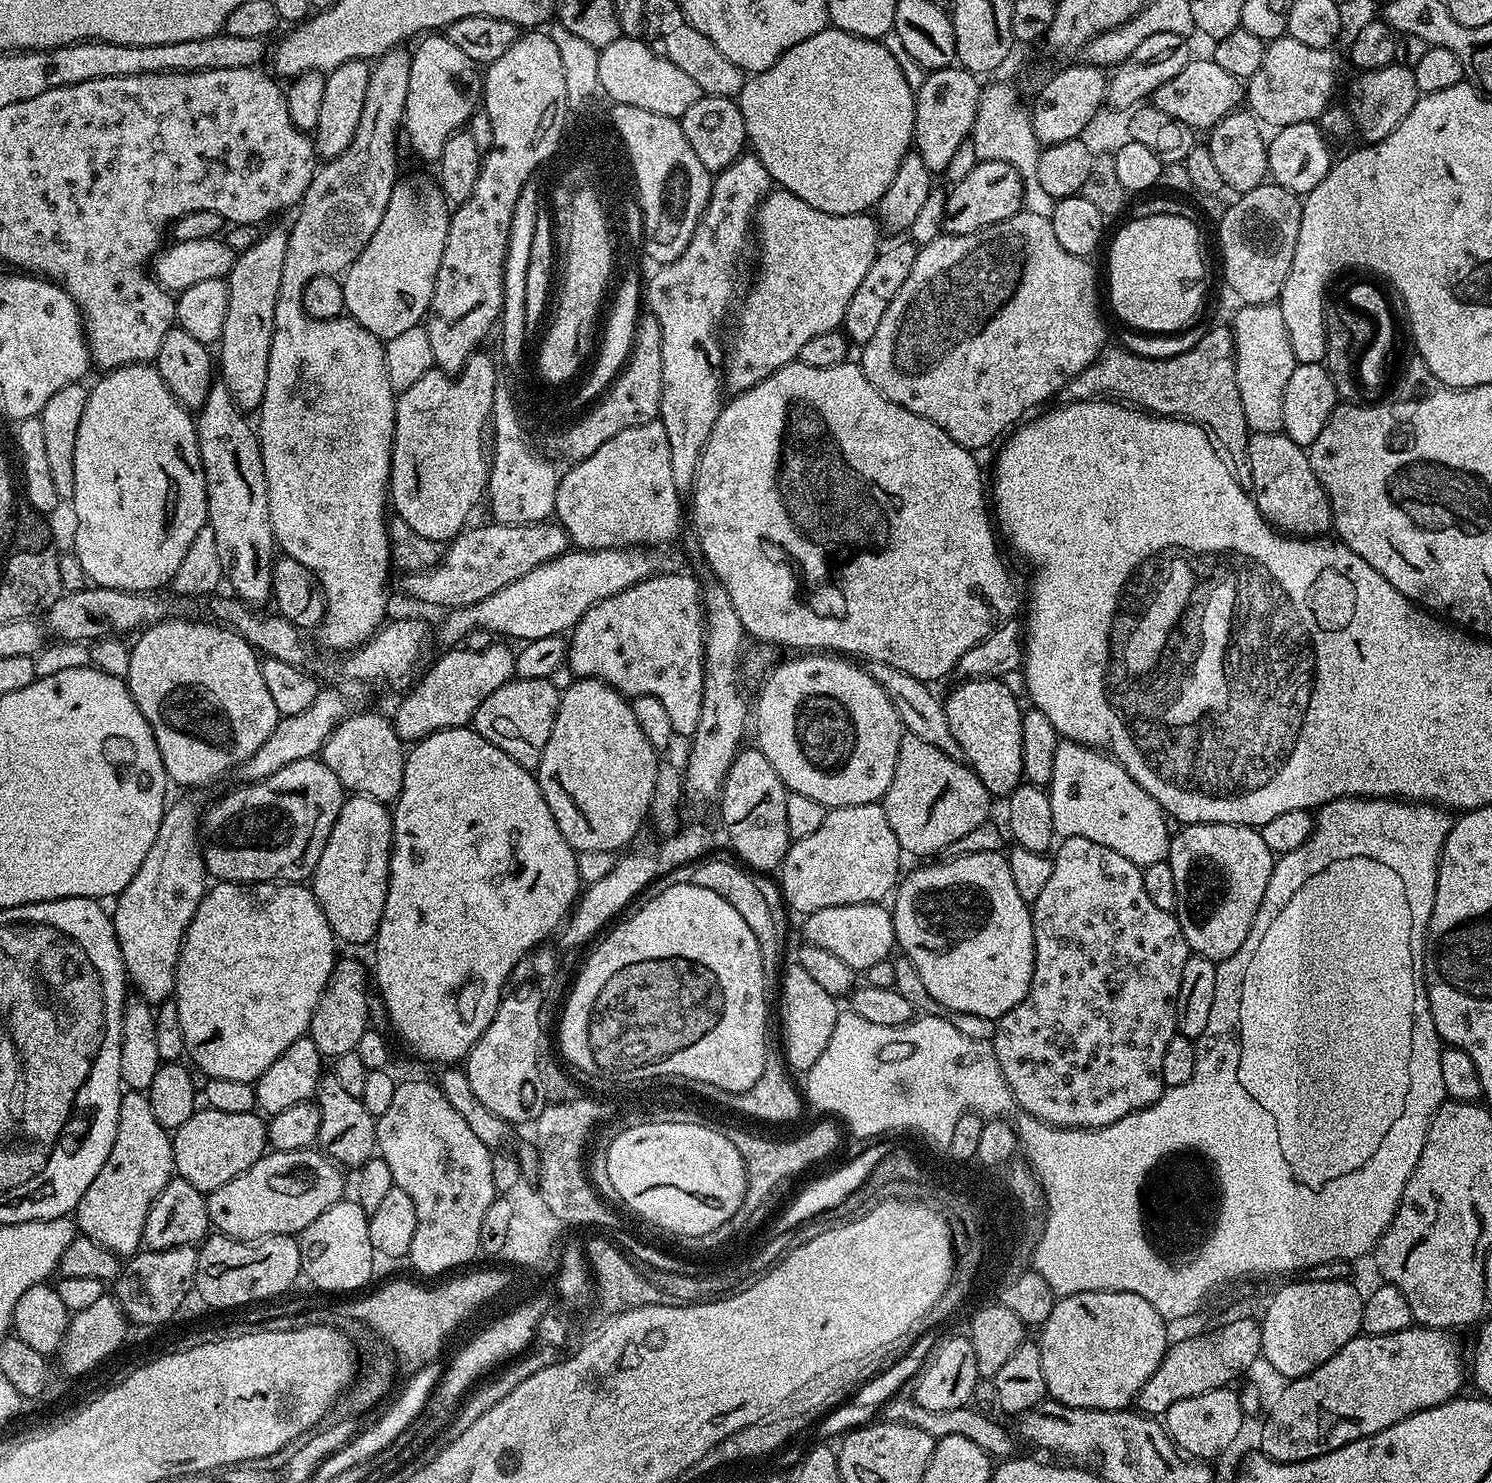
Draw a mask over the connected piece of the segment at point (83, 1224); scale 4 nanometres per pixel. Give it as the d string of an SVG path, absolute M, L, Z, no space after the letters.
M125 1091L120 1098L120 1121L110 1154L102 1170L80 1196L74 1213L77 1229L120 1258L128 1258L141 1247L148 1211L174 1178L172 1136L150 1110L144 1092Z

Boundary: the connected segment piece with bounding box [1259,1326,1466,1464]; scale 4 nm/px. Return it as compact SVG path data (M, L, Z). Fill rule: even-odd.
M1413 1326L1398 1330L1398 1334L1361 1334L1354 1337L1342 1346L1342 1350L1338 1350L1338 1354L1322 1362L1322 1366L1304 1376L1289 1379L1279 1389L1272 1413L1262 1420L1259 1451L1279 1464L1313 1460L1350 1442L1378 1434L1422 1410L1457 1399L1464 1380L1466 1384L1466 1360L1460 1357L1460 1344L1452 1336L1455 1335L1451 1331L1442 1328Z

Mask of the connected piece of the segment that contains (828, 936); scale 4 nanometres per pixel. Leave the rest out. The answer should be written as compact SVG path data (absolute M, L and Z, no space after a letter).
M883 903L847 904L846 906L830 906L817 912L807 913L804 924L804 940L815 948L830 950L838 954L842 962L857 970L866 970L874 966L874 962L889 959L897 947L891 911Z

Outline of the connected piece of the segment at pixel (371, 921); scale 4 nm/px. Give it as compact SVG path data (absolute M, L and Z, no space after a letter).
M349 795L345 799L342 810L338 814L338 818L334 822L334 826L330 830L330 838L326 842L326 846L322 850L322 858L318 858L318 866L312 871L310 877L310 887L312 893L316 896L321 910L326 914L326 922L330 922L332 932L335 934L337 941L348 944L368 944L371 945L375 941L378 934L378 926L382 922L382 910L386 906L386 894L388 893L388 867L392 861L392 813L381 801L370 798L369 796Z

